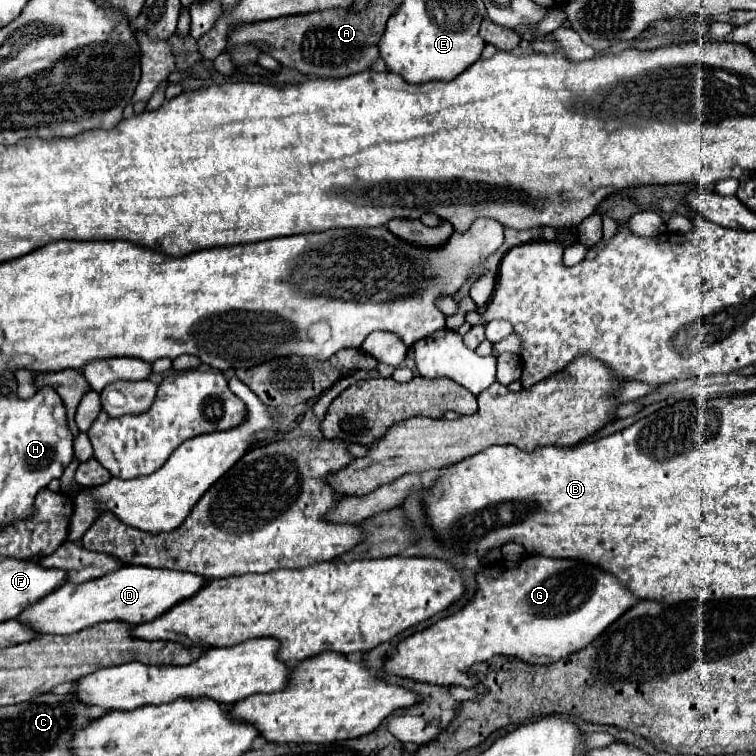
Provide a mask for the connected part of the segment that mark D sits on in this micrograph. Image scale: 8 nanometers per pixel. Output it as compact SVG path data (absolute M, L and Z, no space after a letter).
M121 566L119 570L97 580L89 580L83 584L61 584L45 598L27 606L19 618L27 628L35 630L37 634L73 634L77 630L85 630L107 620L119 620L137 626L155 620L177 602L191 598L205 582L205 578L189 572L149 566Z

